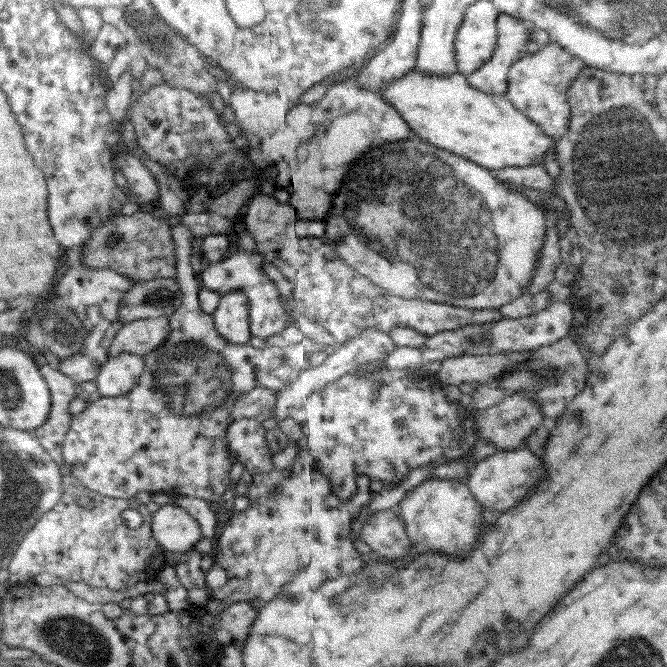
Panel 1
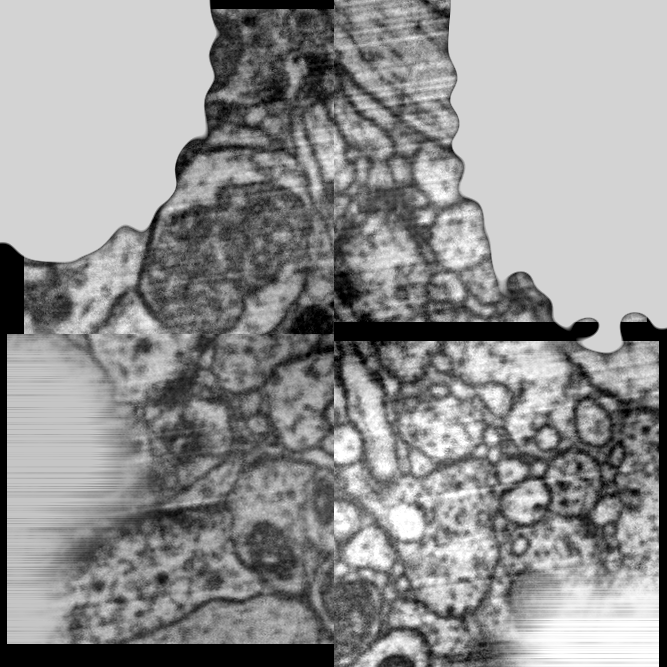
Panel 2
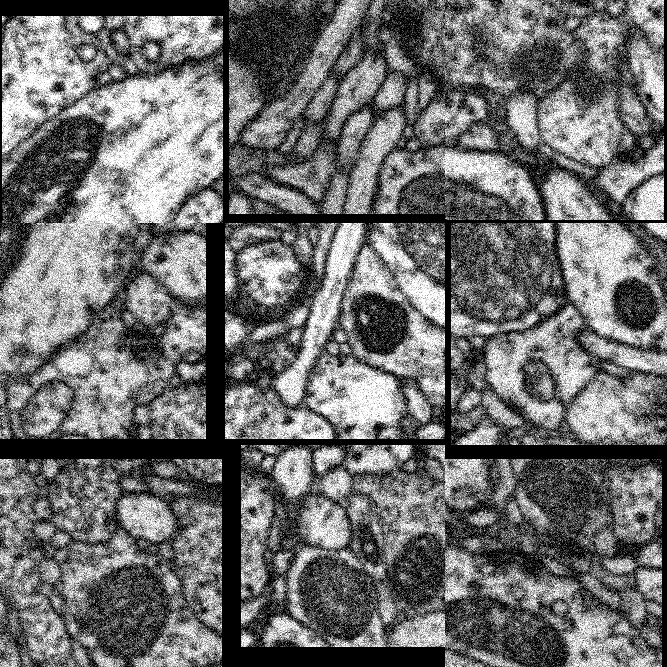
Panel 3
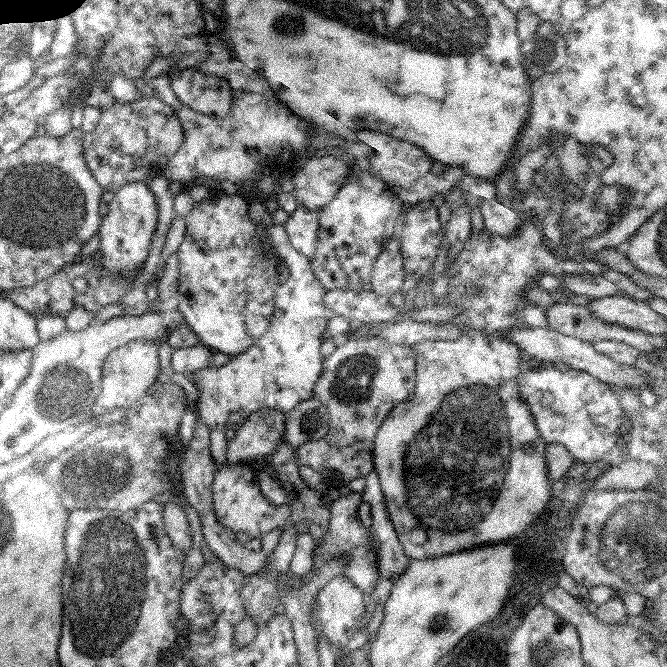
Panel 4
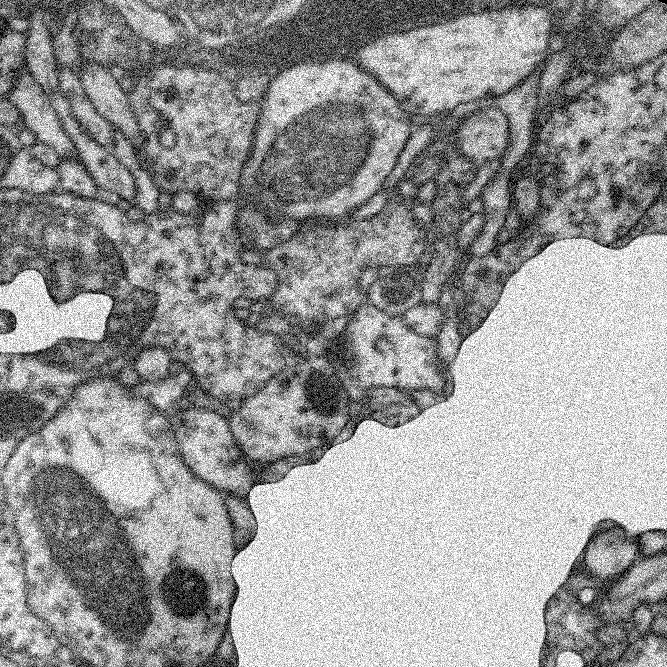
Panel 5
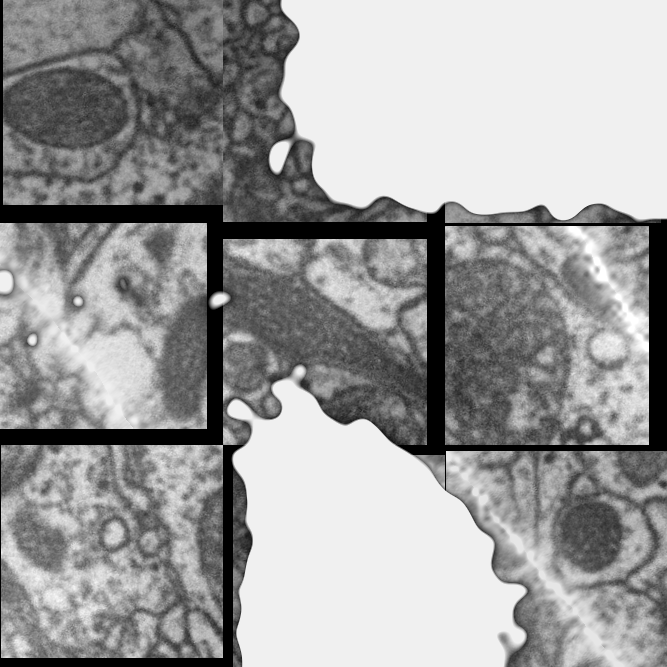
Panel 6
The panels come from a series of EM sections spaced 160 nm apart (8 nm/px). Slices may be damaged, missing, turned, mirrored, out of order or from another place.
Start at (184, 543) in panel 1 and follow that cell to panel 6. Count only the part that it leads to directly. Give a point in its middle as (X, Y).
(602, 539)

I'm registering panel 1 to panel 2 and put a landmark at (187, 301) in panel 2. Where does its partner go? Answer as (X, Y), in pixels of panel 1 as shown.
(378, 180)

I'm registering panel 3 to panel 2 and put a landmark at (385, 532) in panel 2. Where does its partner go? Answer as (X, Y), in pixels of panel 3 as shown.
(291, 505)

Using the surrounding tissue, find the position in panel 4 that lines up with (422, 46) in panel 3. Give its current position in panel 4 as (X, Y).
(636, 357)

